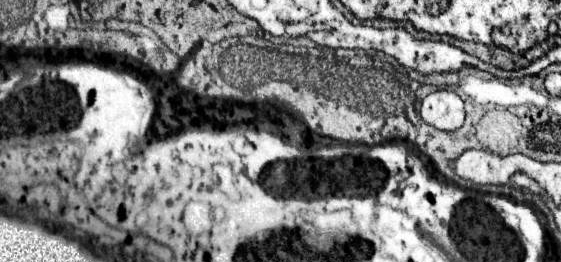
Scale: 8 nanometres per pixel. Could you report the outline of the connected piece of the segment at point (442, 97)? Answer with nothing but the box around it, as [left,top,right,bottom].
[420,92,464,130]

